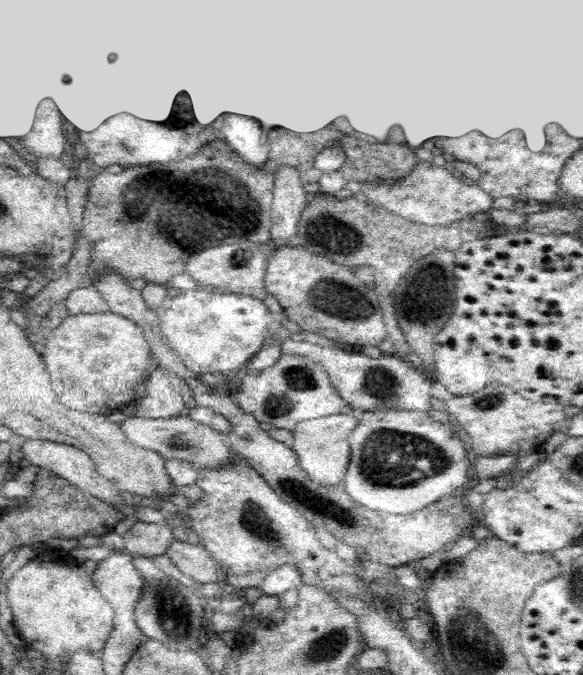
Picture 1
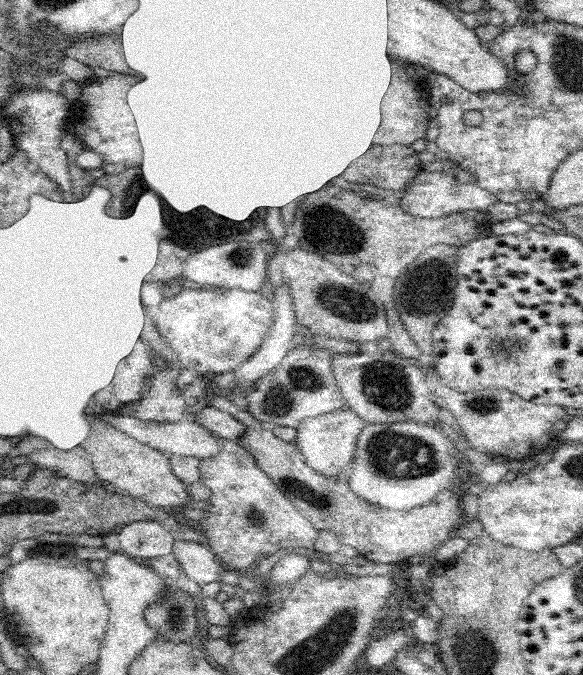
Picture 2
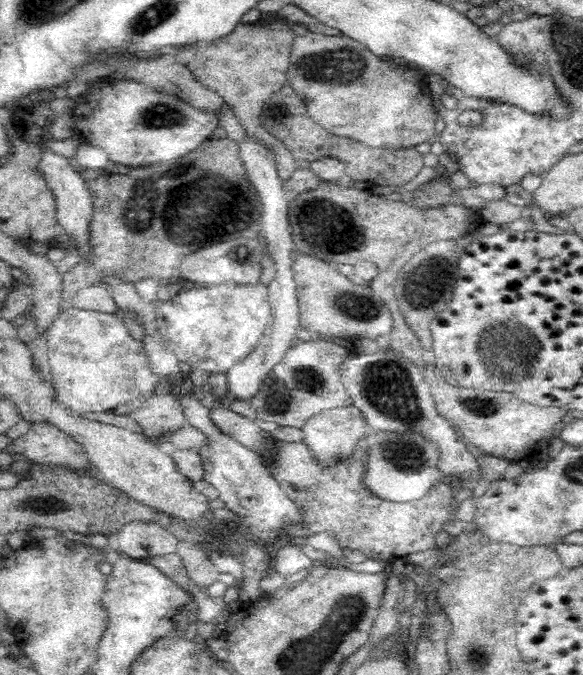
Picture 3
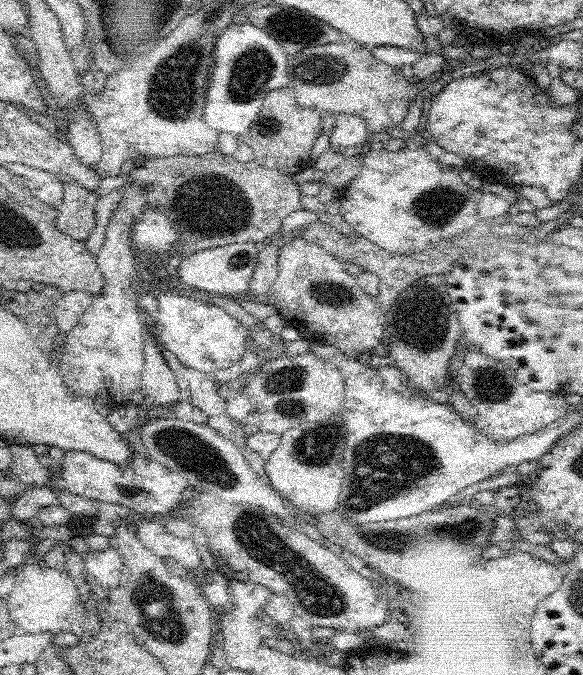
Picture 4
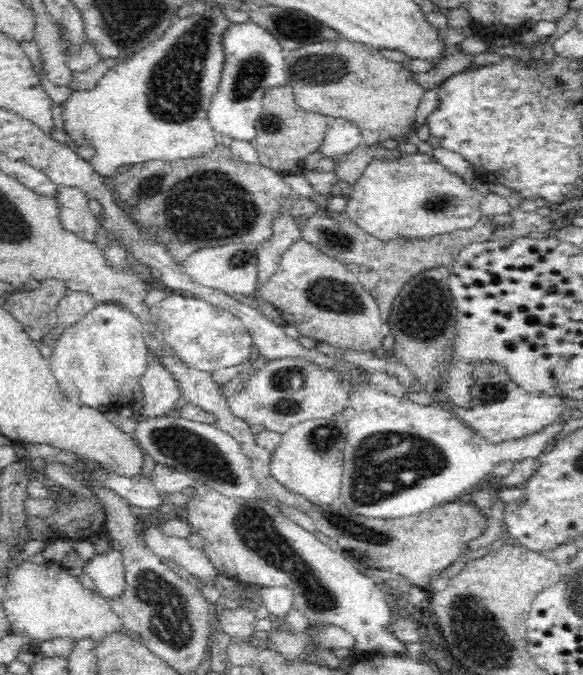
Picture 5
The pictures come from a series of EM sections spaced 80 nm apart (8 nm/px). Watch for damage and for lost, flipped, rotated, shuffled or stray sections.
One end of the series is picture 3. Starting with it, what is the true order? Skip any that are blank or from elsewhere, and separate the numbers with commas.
3, 2, 1, 5, 4

